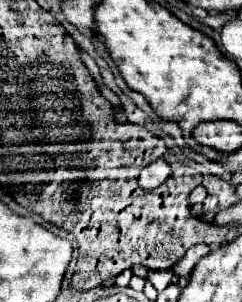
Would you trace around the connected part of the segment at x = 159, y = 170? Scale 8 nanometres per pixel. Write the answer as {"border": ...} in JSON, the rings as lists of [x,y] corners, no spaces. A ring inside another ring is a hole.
{"border":[[[155,159],[153,163],[149,163],[147,167],[141,169],[139,185],[141,185],[143,189],[155,189],[155,187],[159,187],[169,175],[171,175],[171,167],[169,167],[163,159]]]}

